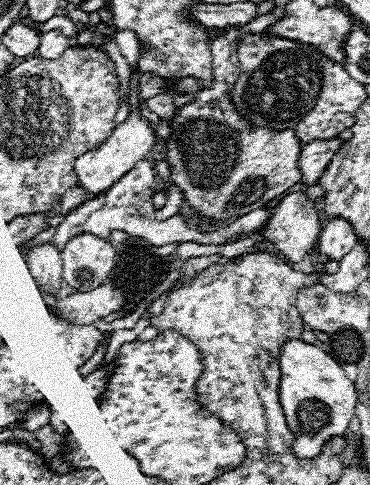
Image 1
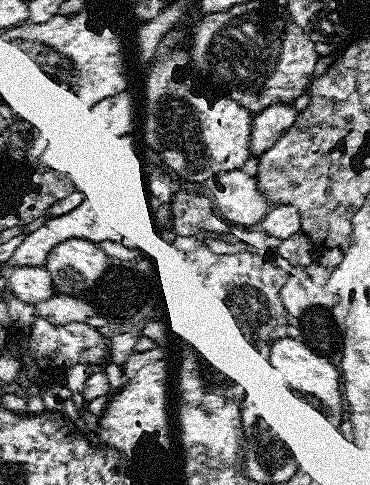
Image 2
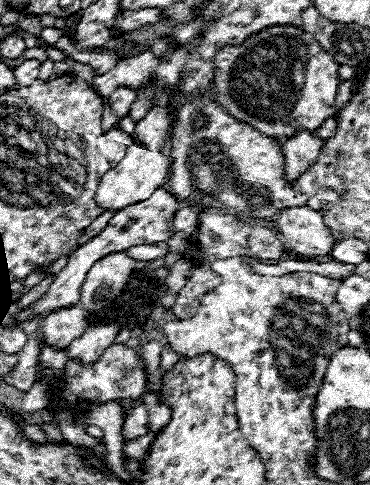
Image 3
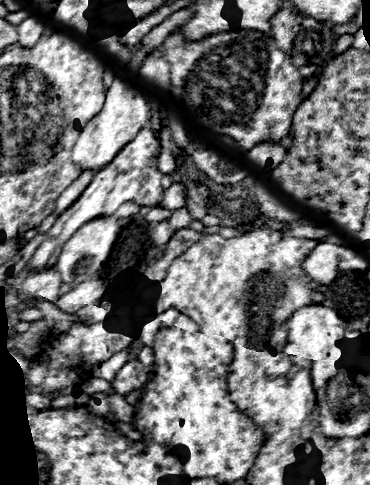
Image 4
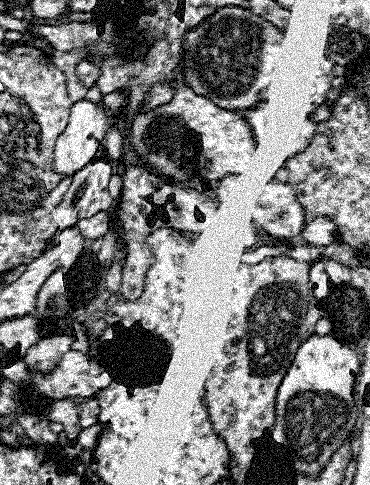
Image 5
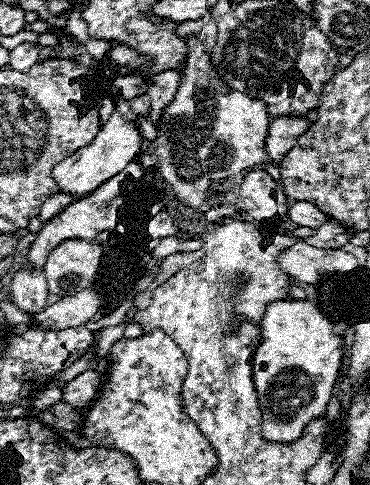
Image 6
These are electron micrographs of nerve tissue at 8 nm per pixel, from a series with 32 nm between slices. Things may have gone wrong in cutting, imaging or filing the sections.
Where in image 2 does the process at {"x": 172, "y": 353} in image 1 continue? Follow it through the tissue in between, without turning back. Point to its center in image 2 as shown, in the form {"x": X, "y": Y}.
{"x": 156, "y": 418}

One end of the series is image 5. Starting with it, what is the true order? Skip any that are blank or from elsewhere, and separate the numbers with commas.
5, 3, 2, 4, 6, 1

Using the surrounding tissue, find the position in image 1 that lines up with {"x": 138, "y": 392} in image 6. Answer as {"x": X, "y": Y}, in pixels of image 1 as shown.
{"x": 141, "y": 392}

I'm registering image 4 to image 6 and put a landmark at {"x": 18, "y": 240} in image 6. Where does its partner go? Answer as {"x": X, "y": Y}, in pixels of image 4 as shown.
{"x": 32, "y": 239}

